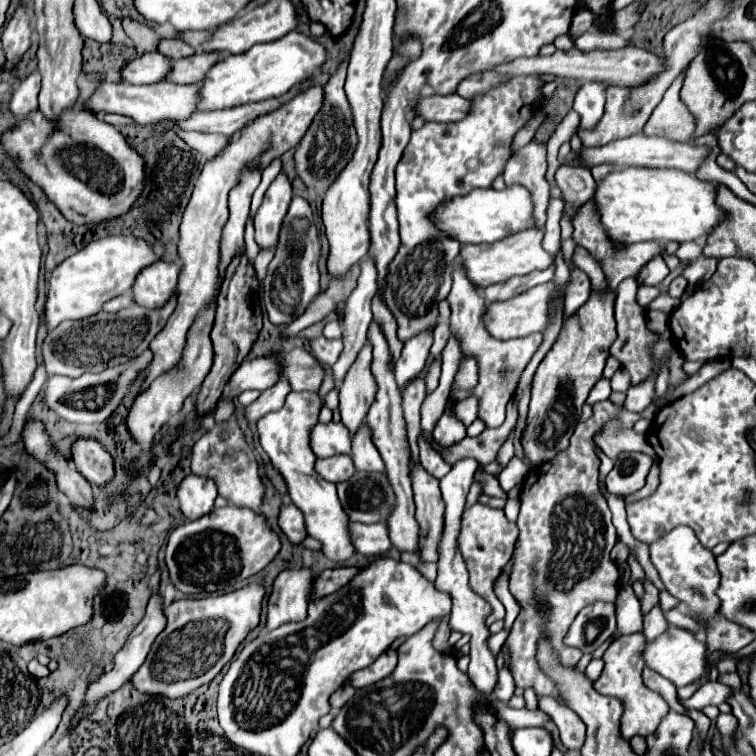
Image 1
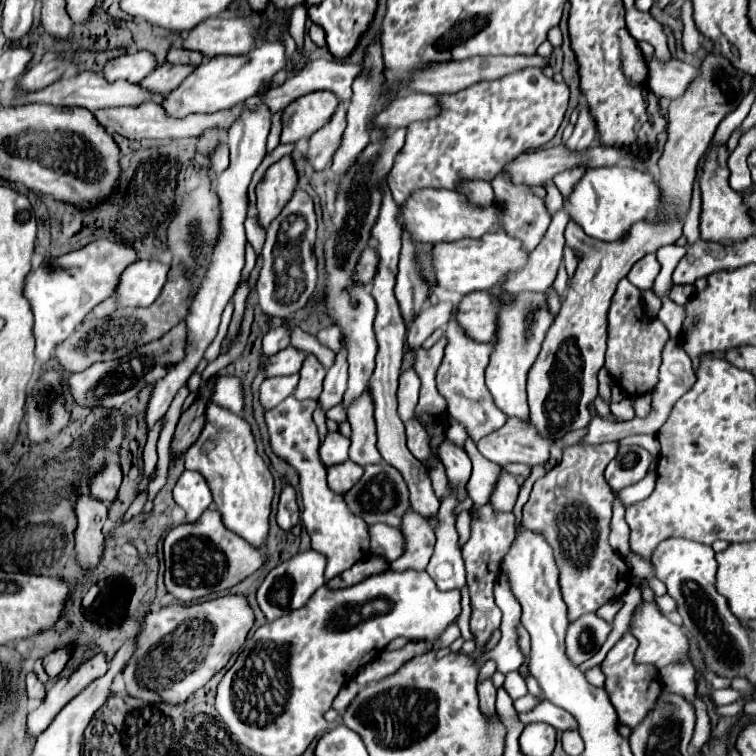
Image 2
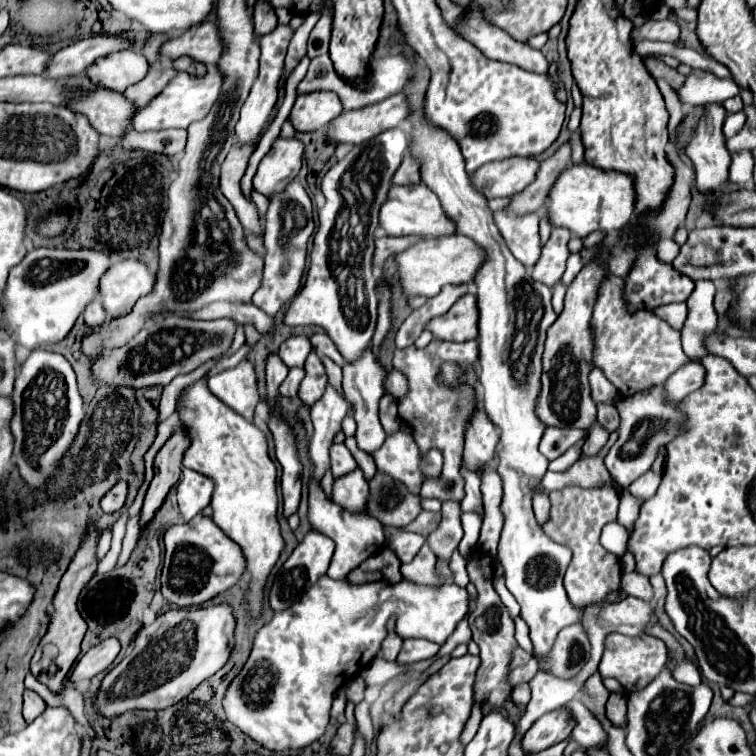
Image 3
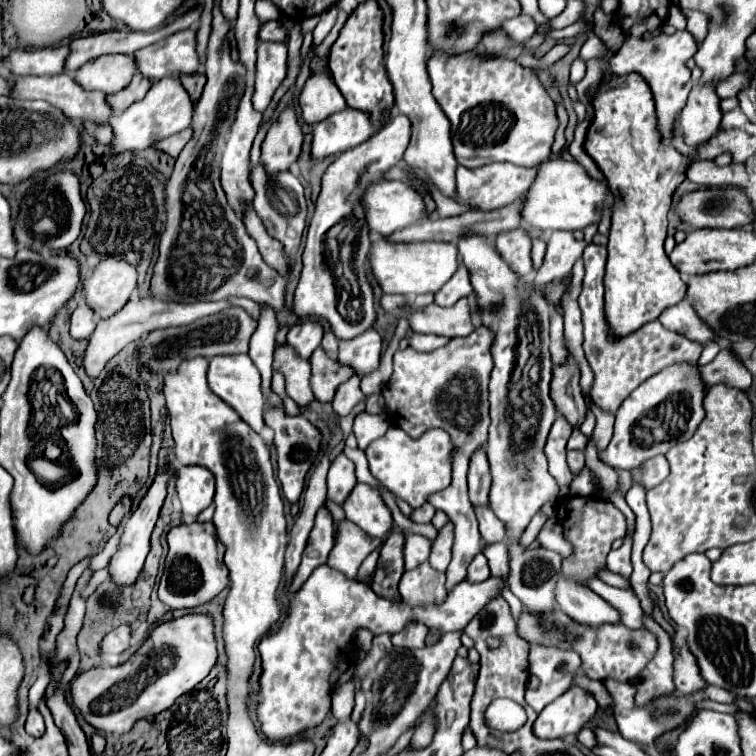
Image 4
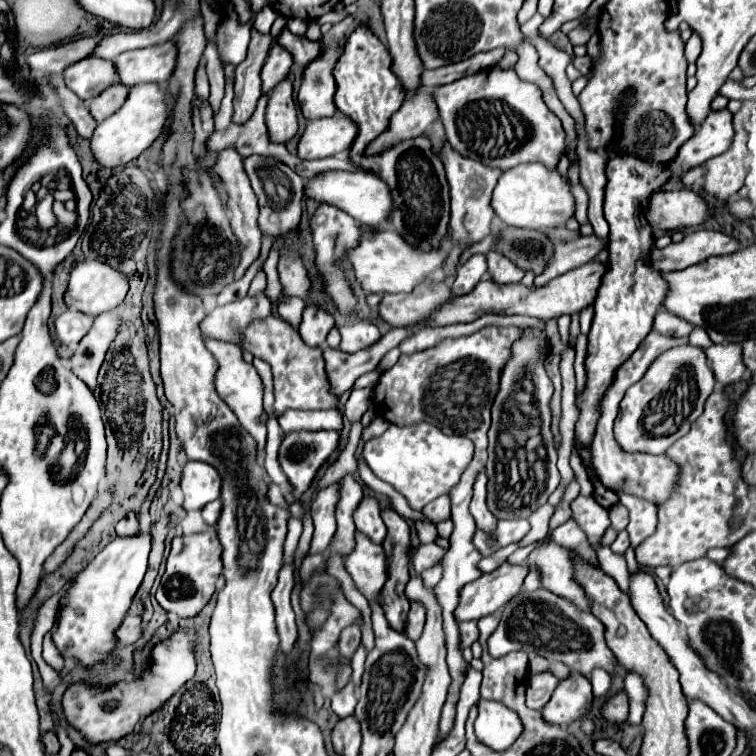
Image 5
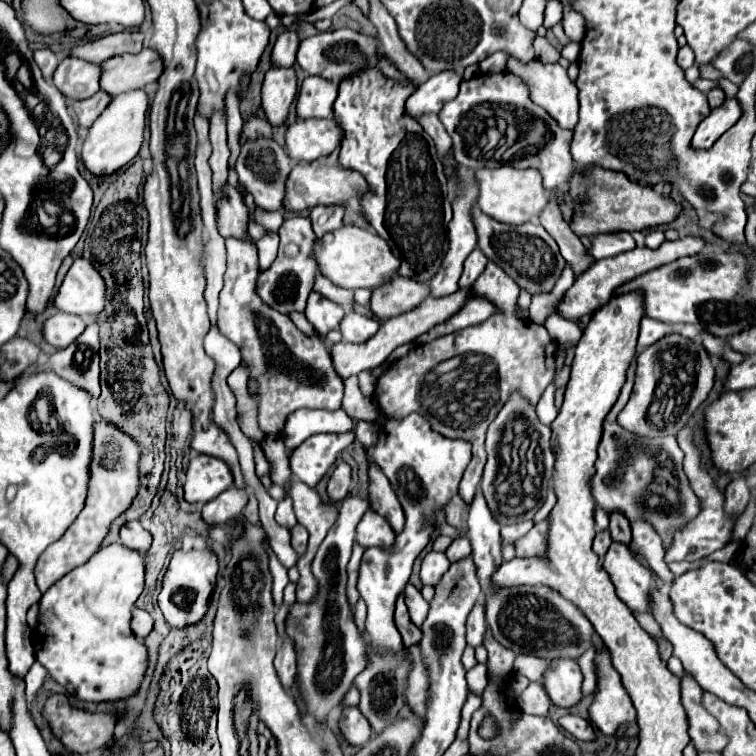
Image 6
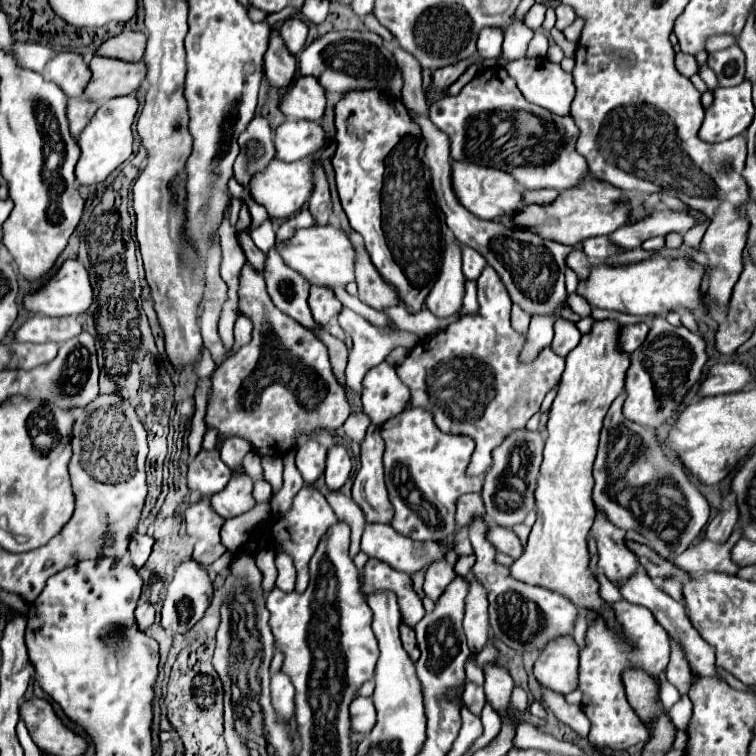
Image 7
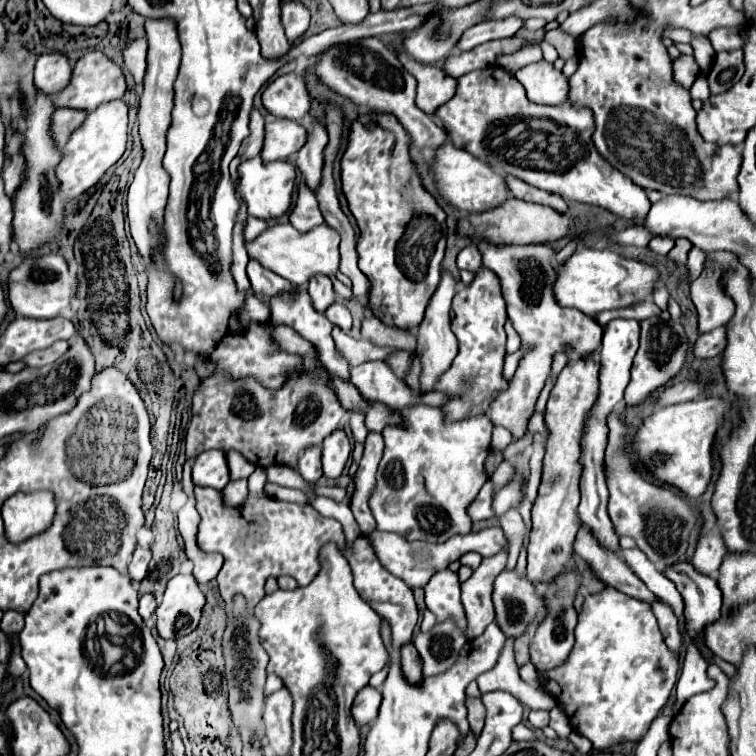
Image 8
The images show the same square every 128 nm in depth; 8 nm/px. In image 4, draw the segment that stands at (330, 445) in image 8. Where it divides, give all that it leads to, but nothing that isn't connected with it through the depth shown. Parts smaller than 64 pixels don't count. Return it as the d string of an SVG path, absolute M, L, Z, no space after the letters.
M322 504L318 514L316 514L316 522L314 528L310 532L306 550L304 550L304 560L300 564L300 572L296 572L296 580L290 584L288 592L294 594L300 590L300 586L304 584L304 580L312 574L312 568L324 564L328 560L328 554L334 546L334 528L332 528L332 514L330 510Z

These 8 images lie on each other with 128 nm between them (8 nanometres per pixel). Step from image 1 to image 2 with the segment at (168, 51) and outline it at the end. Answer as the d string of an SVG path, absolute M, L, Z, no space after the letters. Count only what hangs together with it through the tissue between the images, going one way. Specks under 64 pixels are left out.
M172 48L168 52L168 62L170 64L192 64L198 66L202 62L200 52L192 52L192 50L182 50L182 48Z

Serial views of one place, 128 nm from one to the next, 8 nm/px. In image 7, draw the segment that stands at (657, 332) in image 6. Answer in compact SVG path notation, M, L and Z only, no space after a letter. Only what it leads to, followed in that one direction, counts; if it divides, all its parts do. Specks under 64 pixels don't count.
M640 322L640 324L632 324L632 326L620 326L620 352L632 354L646 338L648 334L648 324Z

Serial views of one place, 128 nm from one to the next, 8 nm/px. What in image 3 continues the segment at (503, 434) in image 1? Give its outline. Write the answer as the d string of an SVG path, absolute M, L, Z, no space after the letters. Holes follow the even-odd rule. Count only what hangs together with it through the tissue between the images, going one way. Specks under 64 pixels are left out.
M690 362L690 364L682 366L664 382L668 398L672 402L684 400L688 394L692 394L694 390L698 390L704 384L704 376L706 376L706 370L700 362ZM548 426L542 440L540 440L540 452L548 460L556 460L562 456L574 442L578 442L584 436L584 430L578 428L556 428Z

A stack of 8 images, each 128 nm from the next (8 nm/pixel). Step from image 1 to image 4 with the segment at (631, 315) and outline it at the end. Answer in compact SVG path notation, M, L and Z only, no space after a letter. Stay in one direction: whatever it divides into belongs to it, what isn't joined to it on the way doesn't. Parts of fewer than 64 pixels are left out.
M590 244L584 250L584 284L582 292L578 296L578 304L582 310L582 324L584 324L584 352L586 360L594 372L594 384L592 384L592 400L594 404L604 410L614 414L622 400L638 386L642 384L648 376L660 372L660 368L666 368L668 364L674 362L698 362L702 346L694 340L688 340L676 332L666 330L658 320L644 324L636 334L630 334L626 338L614 340L606 334L606 324L604 324L604 266L606 266L606 246L602 244Z

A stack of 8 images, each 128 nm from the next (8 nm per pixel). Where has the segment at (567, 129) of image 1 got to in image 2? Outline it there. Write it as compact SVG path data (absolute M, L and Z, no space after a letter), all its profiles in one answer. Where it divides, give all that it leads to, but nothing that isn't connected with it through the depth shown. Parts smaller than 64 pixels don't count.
M546 182L546 184L548 184L548 188L546 188L546 198L544 198L544 202L546 202L548 214L552 216L554 212L558 212L558 210L562 208L562 194L560 194L560 190L558 190L552 182Z

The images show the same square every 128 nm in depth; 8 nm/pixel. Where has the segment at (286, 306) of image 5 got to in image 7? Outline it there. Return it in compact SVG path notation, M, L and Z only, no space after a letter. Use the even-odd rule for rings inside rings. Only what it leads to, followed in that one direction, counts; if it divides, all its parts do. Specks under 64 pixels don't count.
M316 330L314 332L330 350L330 362L334 368L334 374L338 376L338 380L344 380L344 368L346 368L346 360L348 360L348 348L342 340L334 338L332 334L328 334L326 330ZM360 412L360 414L352 414L352 416L344 422L344 432L346 432L356 444L362 444L368 426L370 426L368 416L366 416L364 412Z

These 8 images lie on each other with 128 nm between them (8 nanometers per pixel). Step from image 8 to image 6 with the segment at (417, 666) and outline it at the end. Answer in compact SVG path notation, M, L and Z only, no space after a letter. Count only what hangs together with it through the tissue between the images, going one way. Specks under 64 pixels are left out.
M400 594L400 600L396 602L396 616L394 616L396 628L402 634L402 640L406 644L406 648L414 646L420 642L420 628L416 628L410 618L408 618L408 608L404 604L404 594Z

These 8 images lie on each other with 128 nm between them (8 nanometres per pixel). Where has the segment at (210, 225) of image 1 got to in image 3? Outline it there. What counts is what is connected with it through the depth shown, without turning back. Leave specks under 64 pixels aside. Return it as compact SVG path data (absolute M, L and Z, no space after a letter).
M318 90L298 96L290 112L290 118L298 132L314 132L314 130L322 130L330 120L340 116L340 112L342 112L342 104L336 92Z

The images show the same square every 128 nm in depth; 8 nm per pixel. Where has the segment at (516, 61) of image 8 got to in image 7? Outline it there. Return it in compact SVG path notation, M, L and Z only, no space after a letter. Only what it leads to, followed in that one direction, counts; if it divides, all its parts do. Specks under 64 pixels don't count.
M536 32L534 38L530 40L528 44L528 52L526 52L526 58L544 58L546 56L546 50L548 50L548 40L542 32Z

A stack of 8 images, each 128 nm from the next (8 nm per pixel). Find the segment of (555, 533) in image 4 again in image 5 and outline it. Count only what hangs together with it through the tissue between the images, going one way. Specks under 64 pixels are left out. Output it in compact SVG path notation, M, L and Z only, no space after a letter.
M500 520L496 528L498 546L508 546L512 542L522 540L530 530L528 520Z

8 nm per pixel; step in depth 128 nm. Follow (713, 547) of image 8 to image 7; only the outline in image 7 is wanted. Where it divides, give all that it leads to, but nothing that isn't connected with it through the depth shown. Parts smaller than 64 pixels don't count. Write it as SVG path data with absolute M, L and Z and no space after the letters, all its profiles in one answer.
M732 506L728 512L718 512L716 518L706 526L706 538L716 542L716 544L722 544L730 538L734 526L738 522L738 512L736 512L736 506Z

